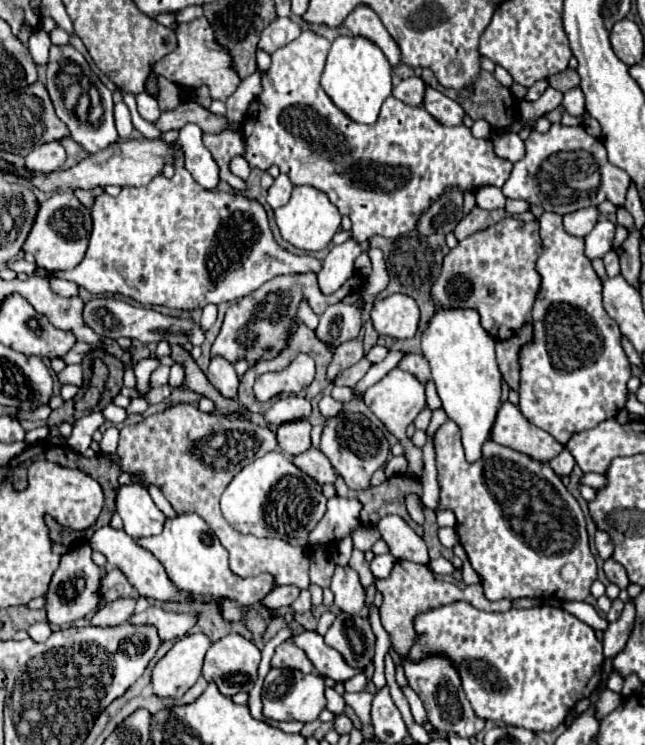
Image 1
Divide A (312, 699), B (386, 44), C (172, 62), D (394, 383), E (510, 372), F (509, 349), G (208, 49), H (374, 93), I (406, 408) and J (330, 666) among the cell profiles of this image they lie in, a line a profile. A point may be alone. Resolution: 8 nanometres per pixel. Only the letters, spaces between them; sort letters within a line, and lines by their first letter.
A
B
C G
D I
E F
H
J

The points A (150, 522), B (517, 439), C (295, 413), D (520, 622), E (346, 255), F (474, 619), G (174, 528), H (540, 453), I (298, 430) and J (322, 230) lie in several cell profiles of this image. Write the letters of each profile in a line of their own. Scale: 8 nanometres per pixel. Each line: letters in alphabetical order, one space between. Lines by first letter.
A
B H
C
D F
E
G
I
J

